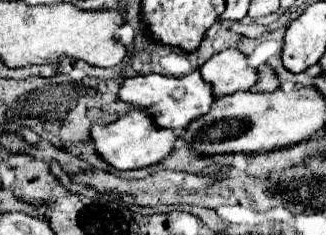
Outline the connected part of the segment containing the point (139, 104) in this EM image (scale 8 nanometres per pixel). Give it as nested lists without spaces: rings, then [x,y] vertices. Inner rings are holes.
[[[193,71],[183,77],[167,77],[167,75],[145,75],[145,77],[133,77],[125,79],[119,87],[119,99],[129,103],[135,109],[143,109],[147,115],[151,115],[153,125],[159,129],[171,129],[181,131],[187,127],[189,121],[199,117],[201,113],[207,113],[207,109],[213,103],[213,93],[207,81]]]

